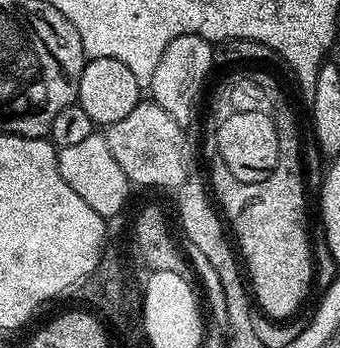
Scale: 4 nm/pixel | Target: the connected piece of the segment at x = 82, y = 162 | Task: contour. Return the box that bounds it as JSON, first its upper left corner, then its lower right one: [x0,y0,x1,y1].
[56,130,132,218]

